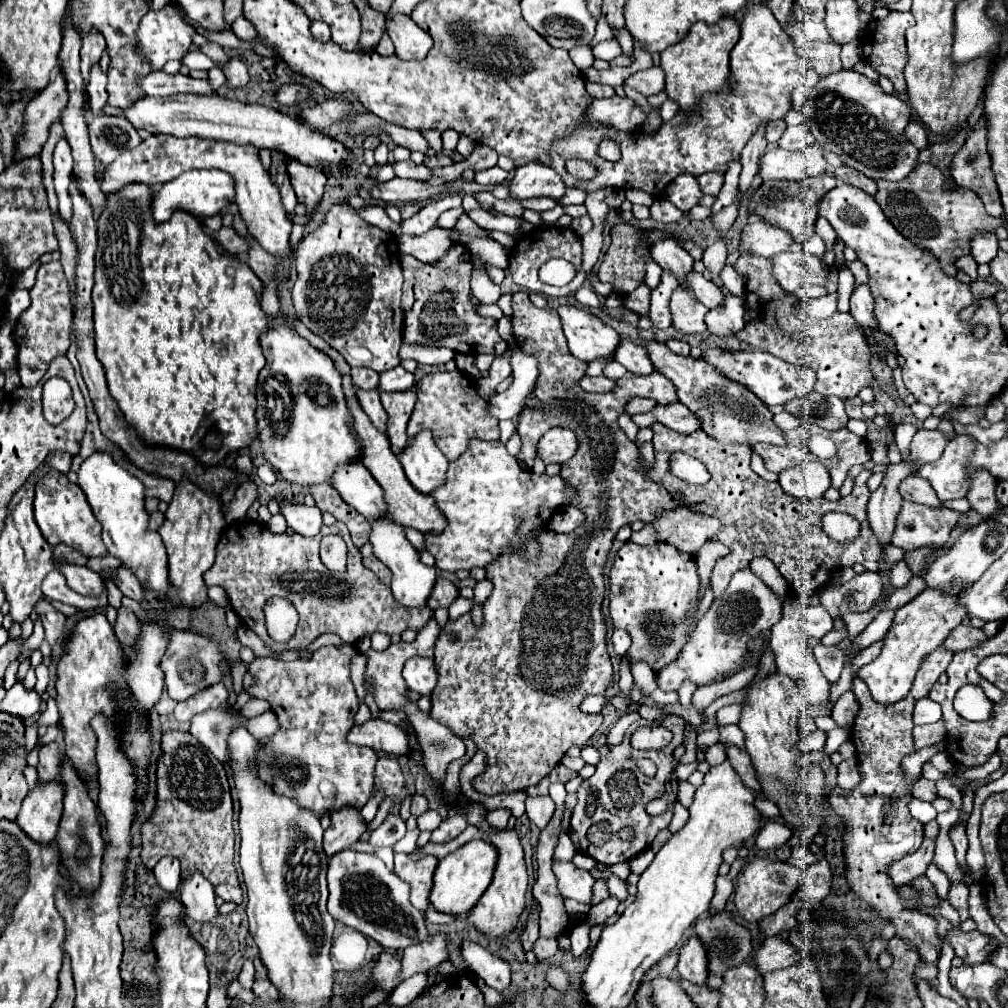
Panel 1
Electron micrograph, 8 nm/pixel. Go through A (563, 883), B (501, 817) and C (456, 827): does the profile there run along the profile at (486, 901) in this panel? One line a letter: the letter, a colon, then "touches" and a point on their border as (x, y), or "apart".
A: apart
B: touches (491, 824)
C: touches (465, 817)

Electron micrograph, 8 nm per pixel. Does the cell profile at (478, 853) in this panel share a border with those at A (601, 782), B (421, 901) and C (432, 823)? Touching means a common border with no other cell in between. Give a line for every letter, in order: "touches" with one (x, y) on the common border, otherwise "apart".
A: apart
B: touches (431, 884)
C: apart

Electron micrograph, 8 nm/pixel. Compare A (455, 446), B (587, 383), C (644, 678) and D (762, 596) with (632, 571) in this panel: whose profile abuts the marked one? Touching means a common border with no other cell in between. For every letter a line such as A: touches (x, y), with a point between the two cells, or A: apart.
A: apart
B: apart
C: touches (645, 662)
D: touches (676, 657)

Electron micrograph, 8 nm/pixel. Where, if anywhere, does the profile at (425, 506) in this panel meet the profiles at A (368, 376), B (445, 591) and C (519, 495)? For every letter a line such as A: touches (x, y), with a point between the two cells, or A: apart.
A: touches (351, 382)
B: apart
C: touches (442, 514)

